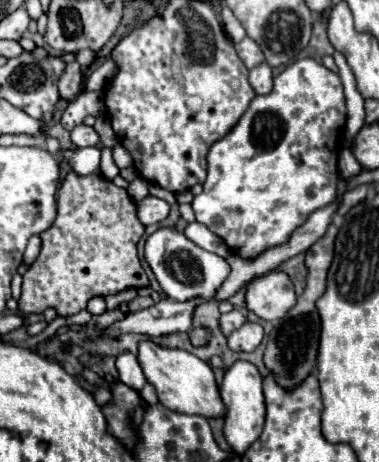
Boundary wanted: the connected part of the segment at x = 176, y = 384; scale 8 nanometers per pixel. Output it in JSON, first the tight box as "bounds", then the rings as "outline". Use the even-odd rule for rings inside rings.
{"bounds":[138,340,226,418],"outline":[[[146,340],[138,346],[138,362],[144,370],[146,380],[156,386],[160,404],[166,408],[182,414],[198,414],[204,418],[222,418],[226,414],[226,406],[220,398],[212,368],[194,354],[178,348],[162,348]]]}

